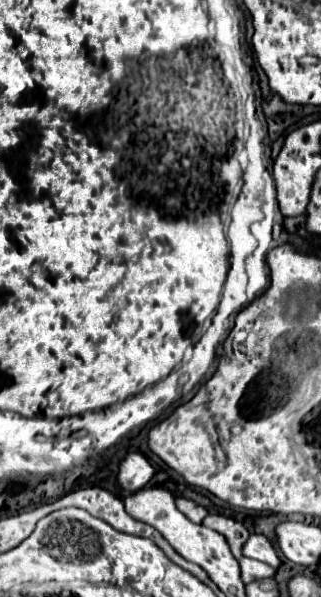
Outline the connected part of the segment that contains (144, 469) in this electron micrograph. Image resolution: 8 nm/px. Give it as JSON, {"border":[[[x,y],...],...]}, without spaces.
{"border":[[[129,453],[119,463],[117,483],[119,483],[121,489],[125,489],[129,493],[135,493],[149,483],[153,473],[155,473],[155,469],[149,465],[149,461],[141,453]]]}

